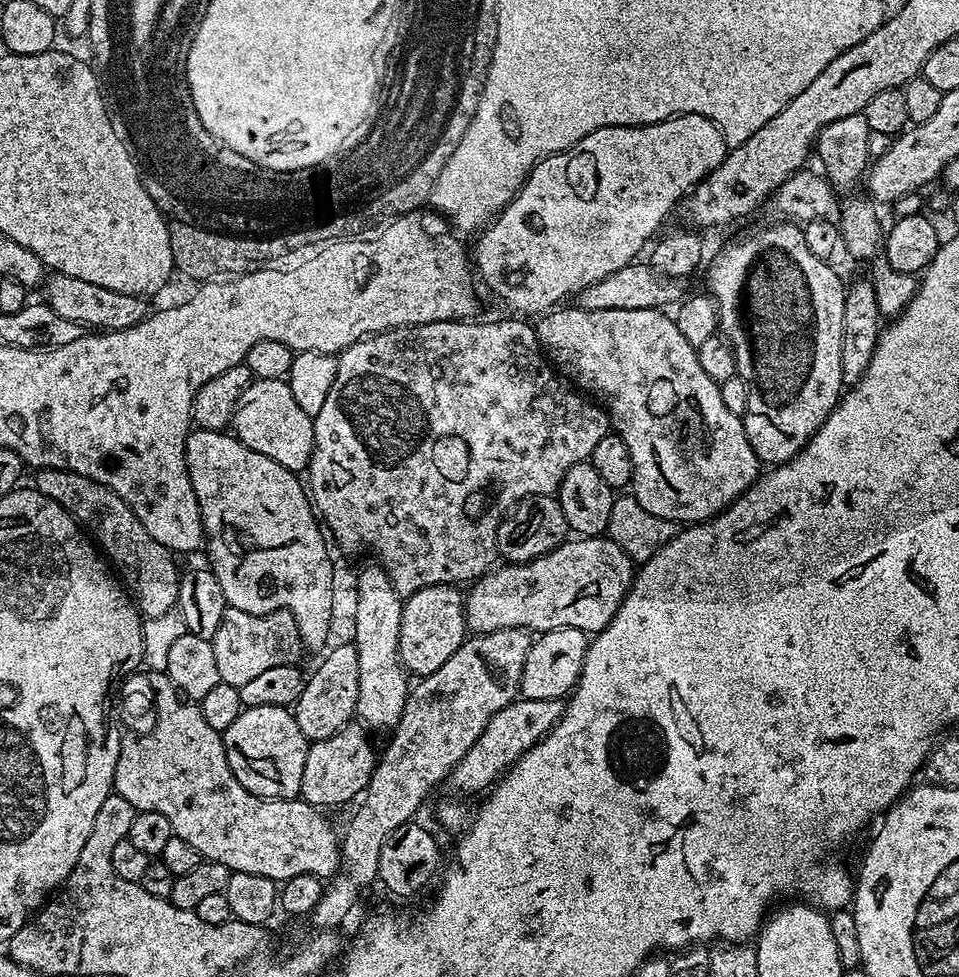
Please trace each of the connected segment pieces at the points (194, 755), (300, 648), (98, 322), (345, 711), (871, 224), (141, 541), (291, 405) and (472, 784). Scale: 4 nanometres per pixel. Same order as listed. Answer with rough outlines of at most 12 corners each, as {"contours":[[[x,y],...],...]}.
{"contours":[[[167,672],[112,783],[232,872],[335,876],[338,832],[266,800]],[[229,608],[212,639],[221,684],[306,652],[291,612]],[[52,272],[43,303],[92,330],[126,330],[145,297]],[[355,643],[340,644],[307,677],[294,705],[310,742],[353,723]],[[864,115],[838,118],[818,134],[815,155],[841,197],[843,251],[881,255],[877,205],[862,188],[870,167]],[[41,468],[35,488],[72,515],[141,617],[176,608],[177,557],[114,490]],[[253,379],[230,428],[297,474],[314,450],[312,417],[287,379]],[[558,698],[502,706],[450,770],[449,797],[491,789],[564,716]]]}

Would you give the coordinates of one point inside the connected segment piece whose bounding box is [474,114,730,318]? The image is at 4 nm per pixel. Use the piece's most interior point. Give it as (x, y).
(581, 214)

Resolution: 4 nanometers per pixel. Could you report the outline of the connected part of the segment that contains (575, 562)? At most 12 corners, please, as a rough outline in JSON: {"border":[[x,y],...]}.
{"border":[[604,536],[569,538],[467,589],[479,634],[601,632],[634,562]]}

